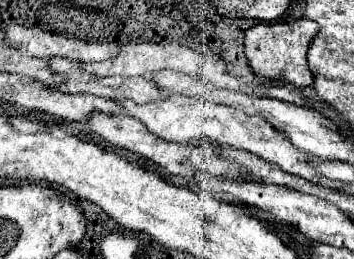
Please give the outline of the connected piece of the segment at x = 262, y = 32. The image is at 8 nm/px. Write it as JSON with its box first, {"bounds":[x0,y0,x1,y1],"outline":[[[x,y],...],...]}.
{"bounds":[244,18,318,88],"outline":[[[300,18],[294,24],[258,24],[246,30],[244,38],[244,52],[248,58],[248,64],[256,76],[266,78],[284,78],[284,82],[294,84],[296,88],[308,88],[312,86],[312,72],[306,62],[308,46],[318,32],[318,24],[310,22],[308,18]]]}

